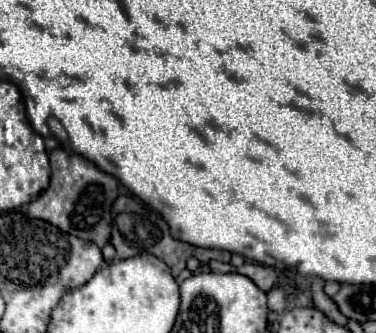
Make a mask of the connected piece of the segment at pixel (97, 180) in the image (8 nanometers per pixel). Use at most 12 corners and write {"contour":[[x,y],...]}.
{"contour":[[64,147],[32,219],[104,247],[118,181]]}

